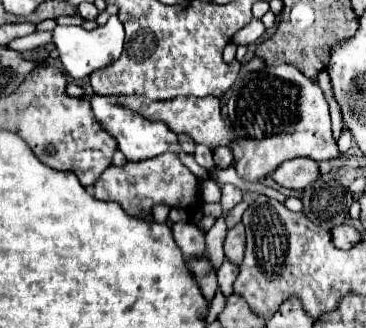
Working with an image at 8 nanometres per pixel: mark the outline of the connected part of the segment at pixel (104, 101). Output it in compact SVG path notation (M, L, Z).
M93 96L91 98L91 108L95 112L95 118L101 122L101 126L117 138L117 144L119 144L119 150L125 154L125 158L129 162L139 162L139 160L147 160L147 158L155 158L163 152L173 152L179 156L179 160L199 178L199 180L207 180L207 170L203 170L193 154L187 154L181 146L179 146L179 140L177 140L177 134L171 132L163 122L151 122L139 114L135 114L133 110L127 110L125 106L119 106L119 102L111 96Z

